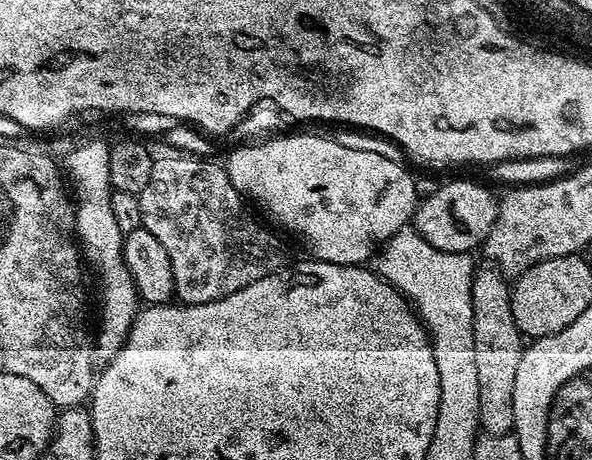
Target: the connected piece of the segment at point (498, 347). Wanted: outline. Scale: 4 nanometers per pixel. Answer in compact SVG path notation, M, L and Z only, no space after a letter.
M476 269L471 280L473 360L477 360L479 424L482 433L509 434L515 429L513 392L517 384L517 368L521 368L525 338L514 322L511 311L512 287L508 279L498 269L490 269Z

